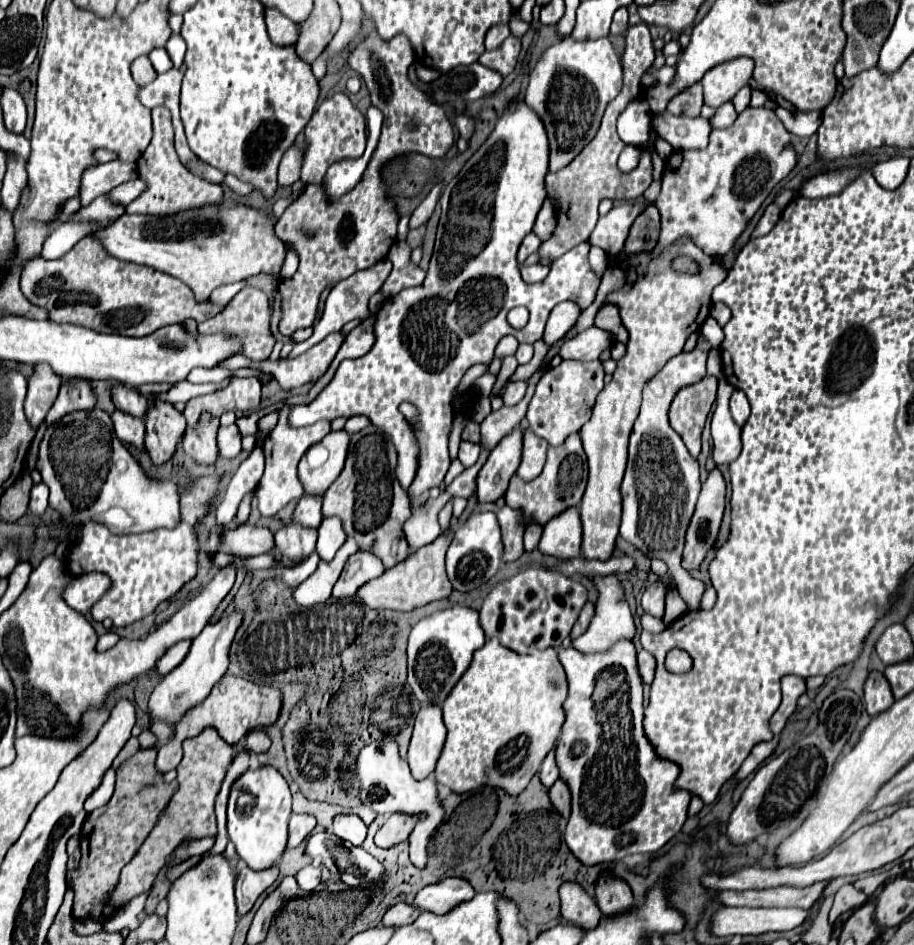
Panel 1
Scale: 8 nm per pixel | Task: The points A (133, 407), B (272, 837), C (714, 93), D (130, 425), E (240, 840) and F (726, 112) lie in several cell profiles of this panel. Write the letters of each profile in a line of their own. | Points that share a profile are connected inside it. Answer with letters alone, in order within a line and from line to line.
A
B E
C
D
F

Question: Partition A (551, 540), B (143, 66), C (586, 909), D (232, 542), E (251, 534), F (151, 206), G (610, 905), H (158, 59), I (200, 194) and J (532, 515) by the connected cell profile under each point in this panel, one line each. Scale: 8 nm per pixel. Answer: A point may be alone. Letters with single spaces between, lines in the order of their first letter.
A
B
C
D E
F I
G
H
J

